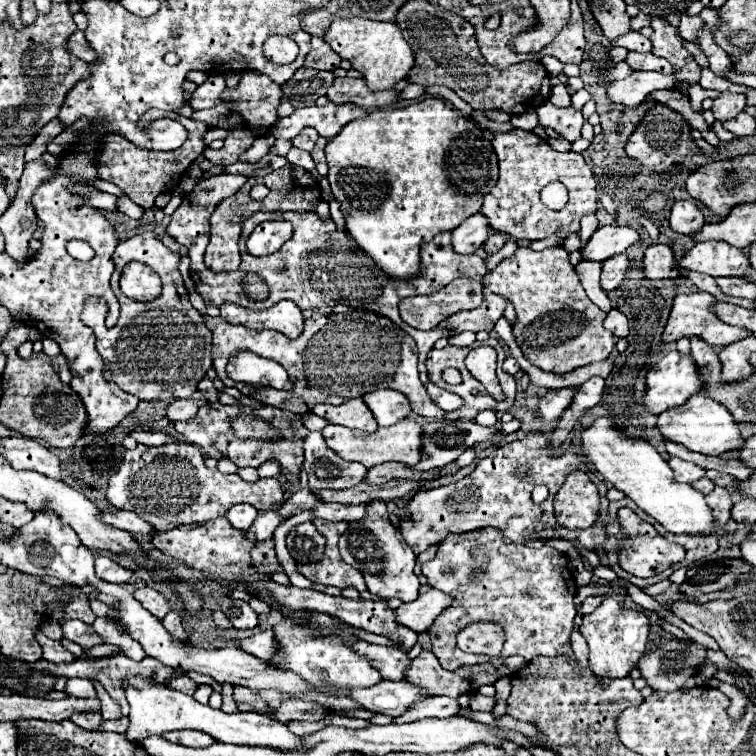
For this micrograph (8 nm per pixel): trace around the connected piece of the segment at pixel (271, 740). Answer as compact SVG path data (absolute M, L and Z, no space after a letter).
M128 676L124 680L124 688L126 688L128 704L130 704L128 718L134 724L142 724L142 728L128 728L126 734L124 734L124 738L132 740L134 744L142 742L150 734L164 734L164 732L172 732L172 730L190 728L190 730L206 732L212 738L216 738L218 742L228 742L228 744L238 744L238 746L278 748L278 750L284 750L284 752L304 748L302 738L296 736L294 732L290 732L286 724L270 720L264 714L258 714L258 712L226 714L222 710L214 710L210 706L196 702L192 696L170 690L164 684L156 684L152 680L146 680L146 678L140 678L140 676Z

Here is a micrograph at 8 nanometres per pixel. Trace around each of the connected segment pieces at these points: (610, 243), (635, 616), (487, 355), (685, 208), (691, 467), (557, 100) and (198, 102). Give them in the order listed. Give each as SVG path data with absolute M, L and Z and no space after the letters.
M610 224L610 226L600 226L588 244L582 248L582 258L584 260L594 260L594 262L604 262L606 258L626 252L628 246L640 240L640 234L636 228L630 226L620 226L620 224Z
M608 596L592 614L582 616L580 634L590 648L590 670L602 678L624 678L636 666L640 654L648 644L650 620L644 612L622 608L612 596Z
M492 346L472 348L470 354L466 356L466 368L476 380L480 380L486 386L488 394L492 394L493 398L496 400L504 398L504 393L496 378L496 350Z
M678 200L670 212L670 226L680 234L694 234L704 226L704 216L692 200Z
M670 458L668 464L674 470L676 480L680 480L680 482L688 482L690 484L690 482L696 482L696 480L704 478L704 474L706 474L704 468L700 468L696 464L690 464L690 462L684 462L680 458Z
M558 84L550 90L550 98L548 98L552 104L570 104L570 94L566 90L564 84Z
M210 74L208 80L204 84L200 84L196 88L196 92L190 96L190 106L194 110L202 110L202 108L212 108L216 104L222 102L222 92L226 90L224 84L224 76L222 74Z

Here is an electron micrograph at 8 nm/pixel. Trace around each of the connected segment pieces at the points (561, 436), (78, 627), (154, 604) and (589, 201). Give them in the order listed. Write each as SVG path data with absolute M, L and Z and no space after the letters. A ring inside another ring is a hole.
M592 376L592 380L586 380L586 382L578 388L578 392L576 392L570 408L562 414L560 424L558 424L556 430L552 432L550 444L552 444L554 448L558 448L558 446L566 440L568 432L574 428L576 420L584 414L584 410L588 410L588 408L592 408L592 406L596 406L596 404L600 402L602 390L604 390L604 378L600 378L600 376Z
M64 620L62 622L62 632L64 632L64 638L80 644L82 648L102 644L102 638L94 632L94 628L80 622L80 620Z
M150 586L136 588L134 598L140 600L140 604L142 604L148 612L152 612L159 620L162 620L170 611L168 600L160 594L158 590L154 590L154 588L150 588Z
M508 130L496 132L492 138L494 152L498 156L500 176L496 186L484 196L482 214L488 218L492 230L506 232L512 238L528 238L540 240L552 236L556 230L564 230L566 234L580 230L580 216L588 212L596 212L598 208L598 192L596 180L590 166L584 162L582 154L576 152L556 152L550 144L536 136L534 132L524 130ZM550 182L562 182L568 188L570 200L560 210L548 210L540 200L540 190Z

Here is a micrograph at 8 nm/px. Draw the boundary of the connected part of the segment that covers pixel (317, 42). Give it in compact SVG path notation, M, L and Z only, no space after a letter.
M311 38L310 54L304 60L304 68L316 68L316 70L334 70L340 64L340 56L330 48L324 38Z

